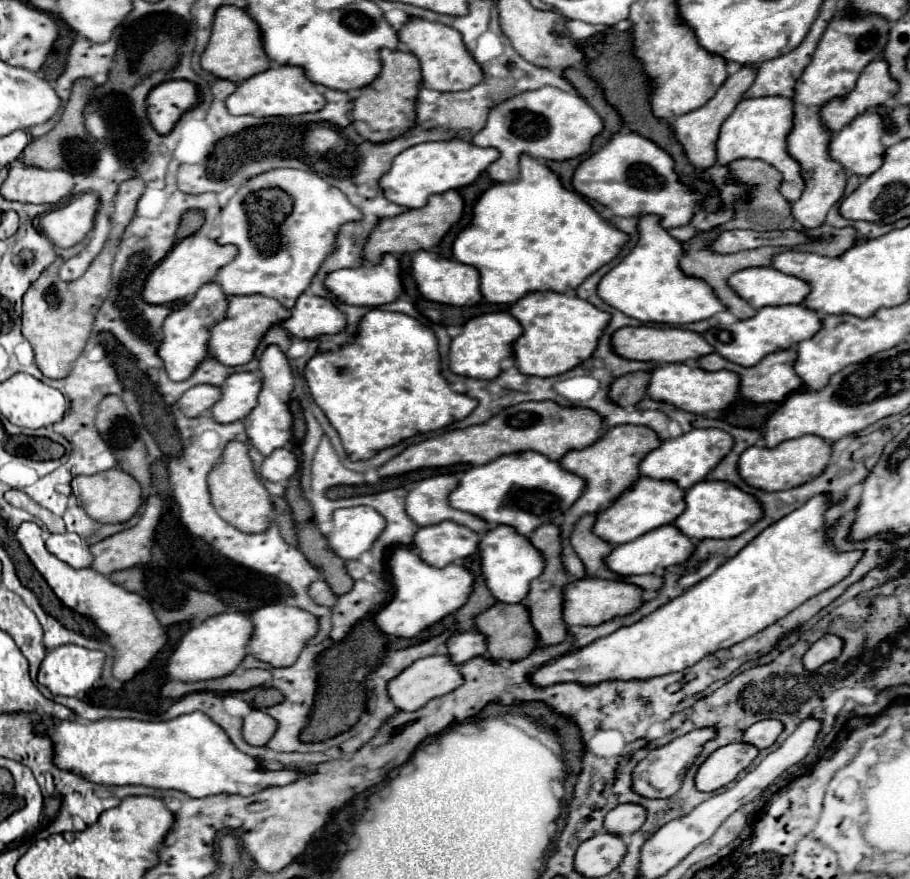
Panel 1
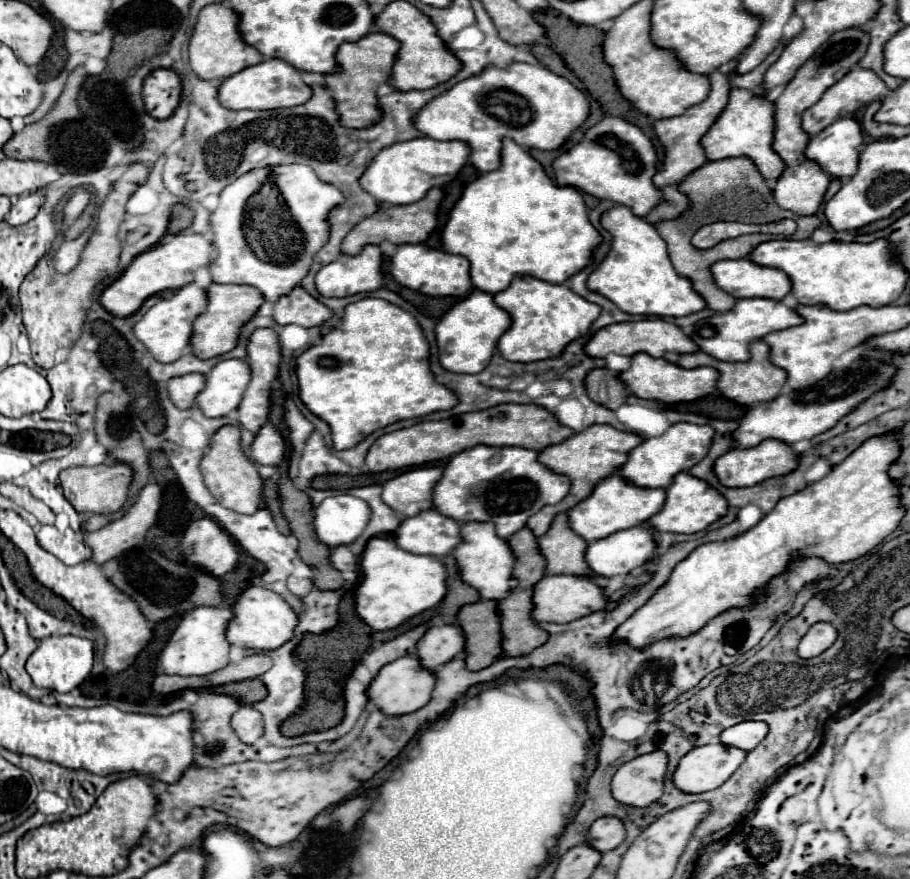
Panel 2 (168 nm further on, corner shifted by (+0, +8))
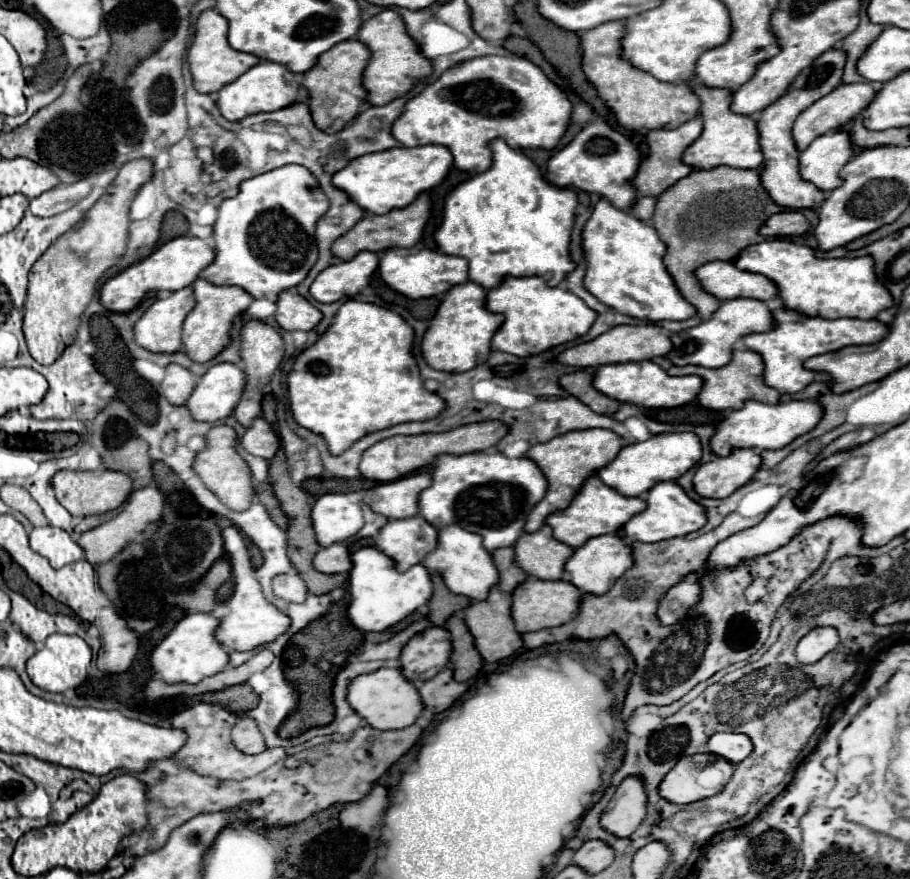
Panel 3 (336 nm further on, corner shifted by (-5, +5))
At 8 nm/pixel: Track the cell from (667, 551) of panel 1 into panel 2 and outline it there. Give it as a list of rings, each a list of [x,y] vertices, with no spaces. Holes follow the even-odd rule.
[[[635,526],[589,544],[585,558],[595,574],[611,578],[641,568],[651,560],[655,550],[657,540],[651,530]]]

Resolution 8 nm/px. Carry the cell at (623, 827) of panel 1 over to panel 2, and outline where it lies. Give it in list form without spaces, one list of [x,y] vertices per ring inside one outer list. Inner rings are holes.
[[[603,816],[595,820],[595,824],[589,828],[585,842],[599,852],[607,852],[617,848],[625,840],[625,836],[627,836],[627,830],[623,828],[623,820],[615,816]]]

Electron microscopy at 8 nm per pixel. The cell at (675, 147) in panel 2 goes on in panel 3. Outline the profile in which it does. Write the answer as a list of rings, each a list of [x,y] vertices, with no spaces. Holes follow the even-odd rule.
[[[694,117],[692,121],[676,127],[676,129],[654,129],[654,131],[648,131],[646,133],[646,143],[648,143],[648,153],[646,157],[640,161],[640,167],[634,175],[634,179],[630,181],[630,185],[636,189],[638,195],[652,195],[652,197],[658,197],[664,189],[668,189],[670,185],[674,185],[678,179],[686,177],[692,167],[684,165],[680,161],[684,149],[694,143],[698,139],[698,135],[702,133],[702,121],[700,117]]]

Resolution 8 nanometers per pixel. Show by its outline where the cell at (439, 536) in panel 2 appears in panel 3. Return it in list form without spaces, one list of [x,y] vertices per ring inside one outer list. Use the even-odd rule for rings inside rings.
[[[420,515],[388,521],[376,533],[374,547],[388,555],[398,571],[406,571],[436,547],[436,527],[426,523]]]

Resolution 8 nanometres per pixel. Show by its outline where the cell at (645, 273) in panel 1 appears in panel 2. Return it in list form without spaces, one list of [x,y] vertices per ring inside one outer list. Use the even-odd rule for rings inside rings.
[[[615,206],[601,218],[603,228],[613,234],[613,246],[607,258],[591,272],[587,288],[607,296],[627,314],[677,318],[703,310],[703,298],[691,288],[691,280],[679,276],[667,256],[665,240],[655,232],[655,226],[639,218],[627,206]]]

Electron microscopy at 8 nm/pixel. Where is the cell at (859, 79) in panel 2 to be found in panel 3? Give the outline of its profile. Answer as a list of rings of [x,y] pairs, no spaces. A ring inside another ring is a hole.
[[[852,83],[852,85],[840,85],[836,87],[832,93],[828,93],[826,97],[818,99],[814,105],[810,105],[808,109],[804,109],[794,127],[792,127],[792,139],[796,143],[798,151],[804,151],[816,137],[834,131],[842,125],[846,125],[850,119],[854,119],[870,101],[874,99],[874,89],[868,83]]]

